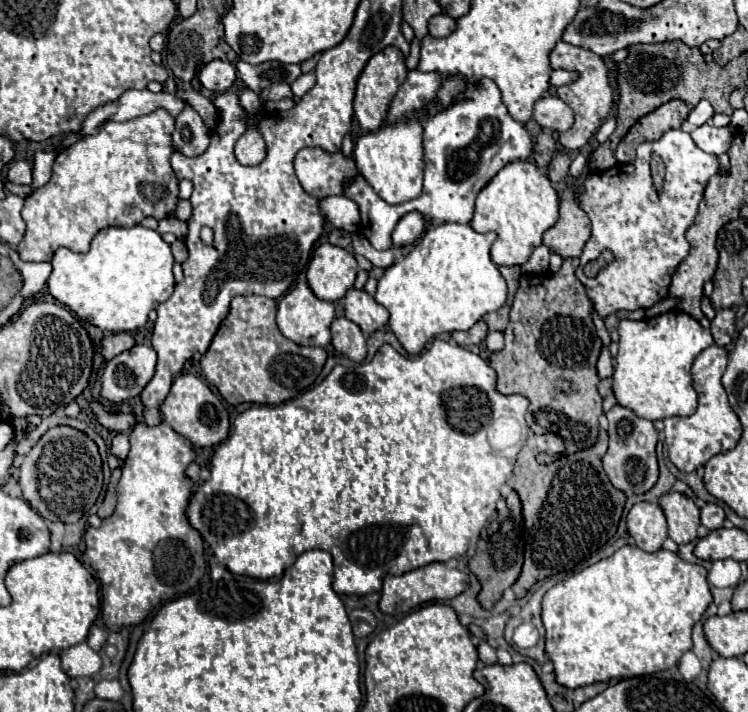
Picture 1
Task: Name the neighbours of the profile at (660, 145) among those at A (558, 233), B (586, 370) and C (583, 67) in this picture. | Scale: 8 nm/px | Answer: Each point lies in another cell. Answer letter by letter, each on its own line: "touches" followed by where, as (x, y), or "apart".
A: touches (589, 221)
B: touches (585, 291)
C: apart

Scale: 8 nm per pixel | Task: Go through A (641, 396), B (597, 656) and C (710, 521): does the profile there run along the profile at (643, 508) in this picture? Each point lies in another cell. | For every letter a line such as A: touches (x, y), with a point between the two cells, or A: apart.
A: apart
B: touches (643, 549)
C: apart

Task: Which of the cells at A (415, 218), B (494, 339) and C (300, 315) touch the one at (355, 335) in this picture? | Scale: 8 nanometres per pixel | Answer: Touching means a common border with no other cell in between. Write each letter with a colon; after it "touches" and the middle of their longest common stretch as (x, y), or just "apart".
A: apart
B: apart
C: touches (330, 329)

